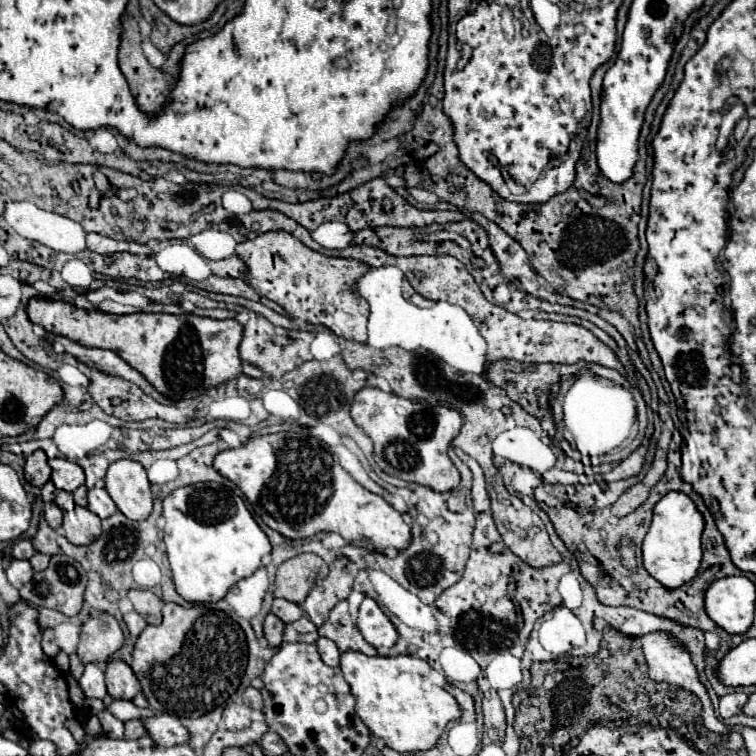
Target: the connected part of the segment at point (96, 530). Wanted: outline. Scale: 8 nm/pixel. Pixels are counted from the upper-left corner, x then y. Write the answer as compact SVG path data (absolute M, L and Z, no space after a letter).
M75 506L73 512L63 514L63 530L71 544L87 546L101 536L101 520L91 510Z

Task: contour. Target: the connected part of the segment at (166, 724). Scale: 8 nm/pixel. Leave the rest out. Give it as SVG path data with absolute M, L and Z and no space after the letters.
M163 712L159 716L141 718L141 722L145 724L147 734L153 736L153 742L157 742L161 746L185 744L189 740L189 734L183 728L183 724L179 722L178 716L171 716L171 714Z

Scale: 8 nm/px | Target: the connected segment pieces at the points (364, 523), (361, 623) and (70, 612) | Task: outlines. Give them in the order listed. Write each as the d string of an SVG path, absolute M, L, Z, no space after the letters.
M277 432L259 438L249 438L239 448L223 450L215 456L215 470L229 478L251 504L253 512L275 532L285 538L309 538L317 532L335 532L343 536L347 542L369 540L377 550L397 548L403 550L411 542L411 528L403 522L401 514L391 508L381 496L365 490L357 484L341 466L333 460L333 456L321 446L321 442L309 434L301 432Z
M363 598L359 606L357 628L363 638L375 648L391 648L397 640L397 630L391 620L383 614L379 604L373 598Z
M51 556L49 568L35 572L33 580L19 590L19 596L33 606L45 606L63 612L65 616L77 616L83 608L83 592L87 588L87 574L83 566L69 556Z

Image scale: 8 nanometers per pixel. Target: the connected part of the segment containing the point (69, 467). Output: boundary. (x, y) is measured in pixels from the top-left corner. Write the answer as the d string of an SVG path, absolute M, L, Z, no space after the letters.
M53 458L49 460L49 466L53 470L51 474L51 482L65 492L75 492L83 482L85 482L85 474L81 470L81 466L65 460L65 458Z

